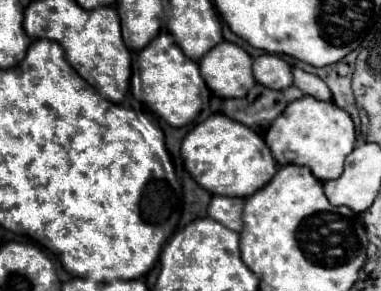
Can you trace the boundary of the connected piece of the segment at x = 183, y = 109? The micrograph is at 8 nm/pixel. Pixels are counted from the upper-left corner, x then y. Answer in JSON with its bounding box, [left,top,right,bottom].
[131,33,201,127]

